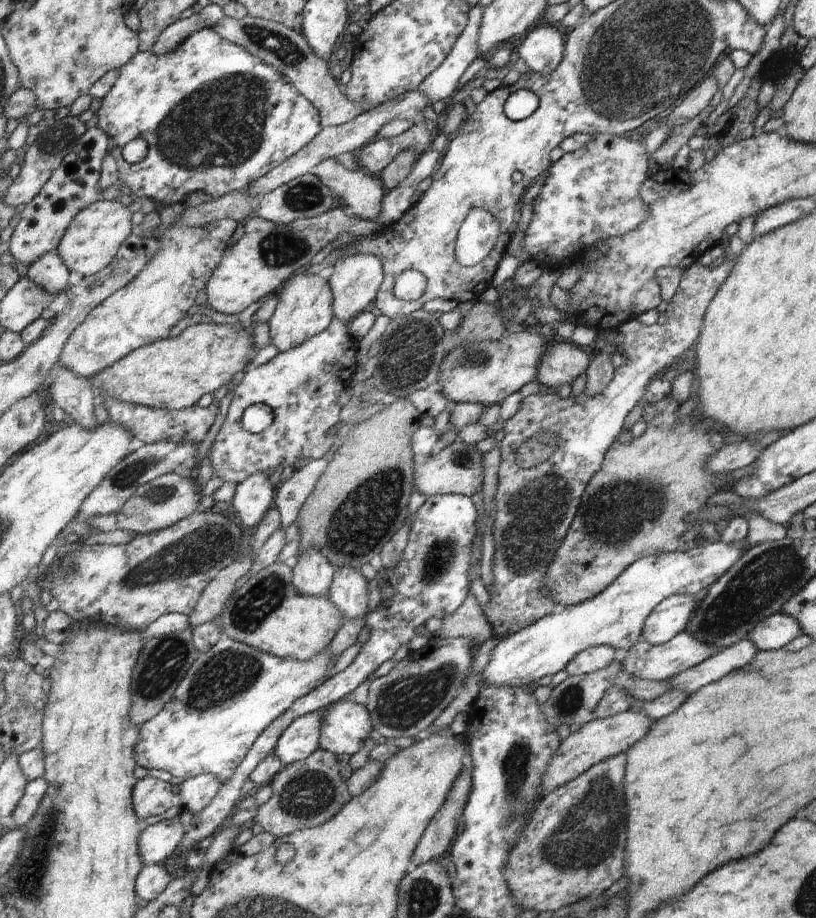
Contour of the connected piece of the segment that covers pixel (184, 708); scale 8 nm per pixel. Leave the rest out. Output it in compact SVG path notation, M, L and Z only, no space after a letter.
M229 636L223 637L209 652L199 655L175 692L173 700L155 718L140 725L141 738L136 746L138 765L146 769L166 770L185 781L199 775L212 774L225 784L231 780L265 729L286 713L295 701L323 684L333 670L335 661L329 647L309 661L300 661L281 658Z

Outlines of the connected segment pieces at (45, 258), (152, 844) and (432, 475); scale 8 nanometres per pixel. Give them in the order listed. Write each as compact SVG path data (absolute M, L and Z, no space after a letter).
M57 252L44 254L29 266L26 276L52 293L63 292L65 294L70 288L70 267L66 265L62 255Z
M180 813L175 818L145 827L138 840L138 849L146 865L161 864L182 845L186 833L183 824L178 820L179 815Z
M457 439L445 449L439 448L436 454L422 462L417 461L414 474L417 491L424 494L426 498L449 493L470 497L477 494L479 490L483 492L485 482L483 453L477 450L477 446Z

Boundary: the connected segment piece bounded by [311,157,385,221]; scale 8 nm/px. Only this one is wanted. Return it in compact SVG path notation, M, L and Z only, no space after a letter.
M337 157L320 162L311 172L318 176L336 196L346 203L346 209L357 218L377 221L383 212L385 190L380 176L366 170L353 172Z

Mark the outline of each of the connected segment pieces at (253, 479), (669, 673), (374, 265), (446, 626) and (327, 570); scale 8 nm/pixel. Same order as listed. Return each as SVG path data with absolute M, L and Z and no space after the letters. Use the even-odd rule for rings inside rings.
M264 472L255 473L236 486L232 504L245 526L257 526L275 506L277 487L271 484L269 475Z
M683 631L663 645L654 645L647 640L637 643L632 649L622 654L622 672L648 681L667 681L684 670L694 669L723 649L725 648L705 644L689 631Z
M355 253L340 258L334 266L334 273L328 280L334 290L334 319L349 323L361 312L374 309L375 300L385 278L384 264L377 255Z
M469 593L466 601L449 617L442 620L442 627L434 635L446 638L467 637L478 640L481 646L489 637L494 636L492 624L485 616L485 610L476 596Z
M311 547L300 553L292 563L294 585L309 597L329 597L336 568L317 548Z

